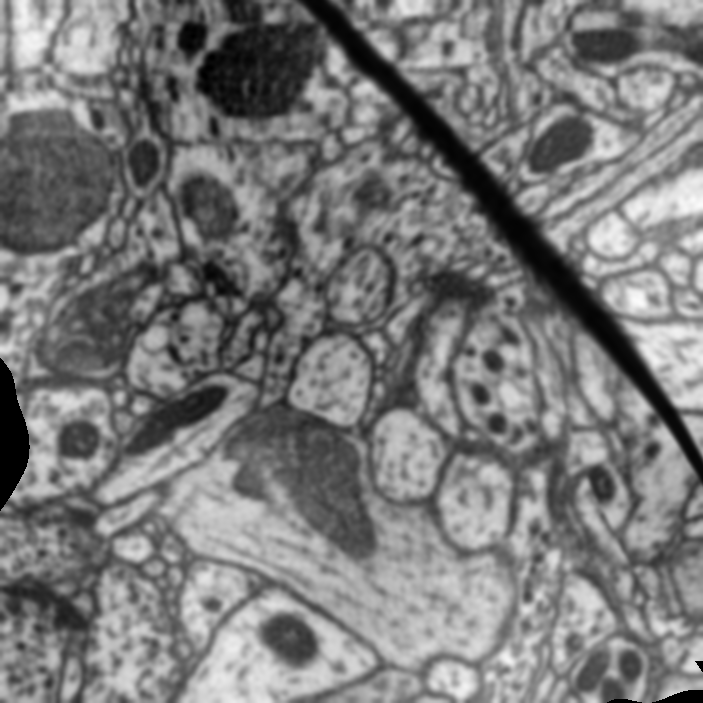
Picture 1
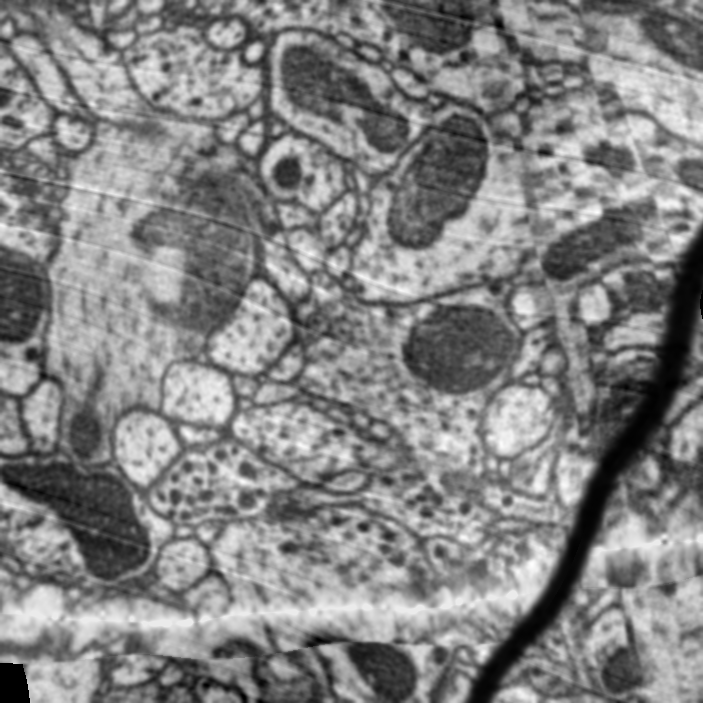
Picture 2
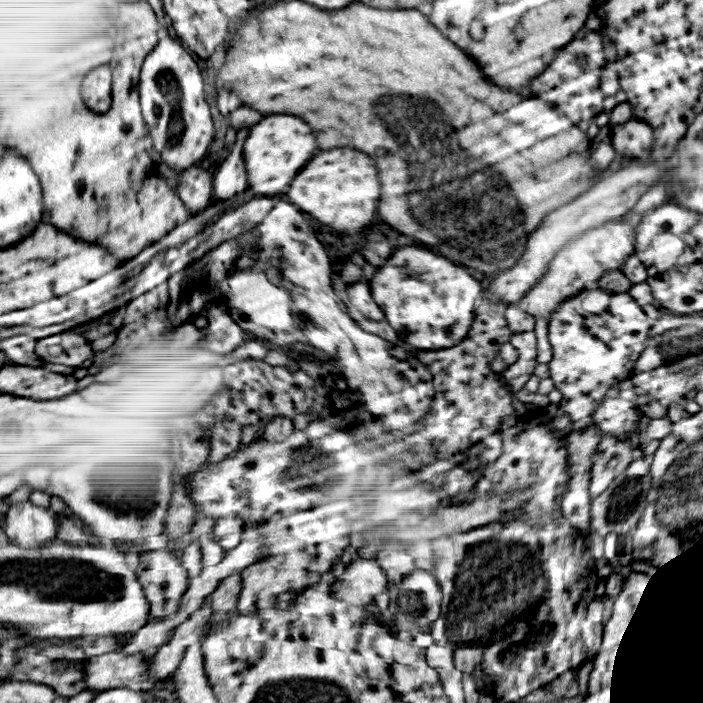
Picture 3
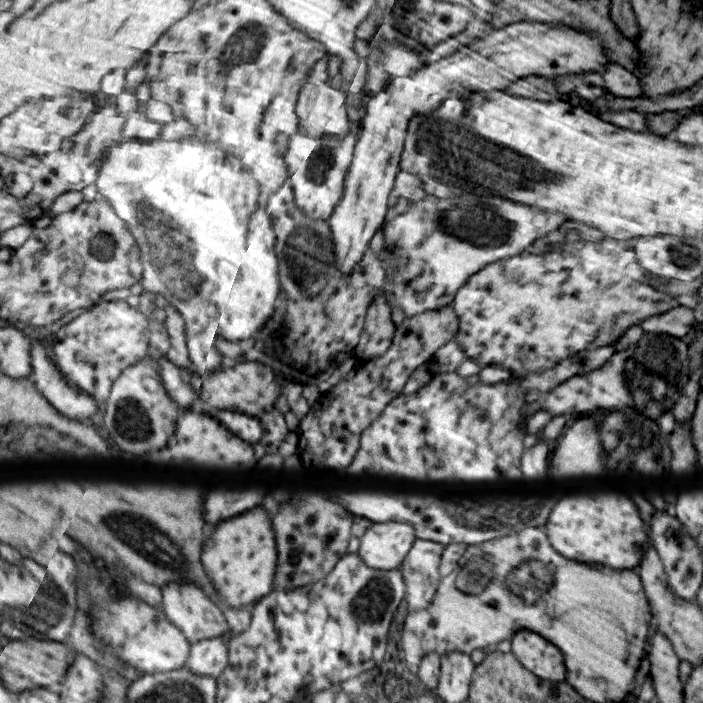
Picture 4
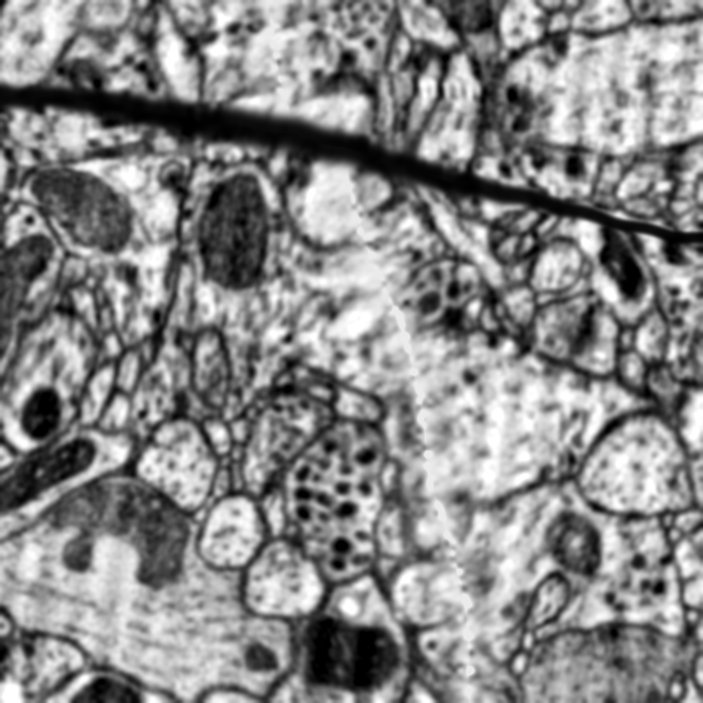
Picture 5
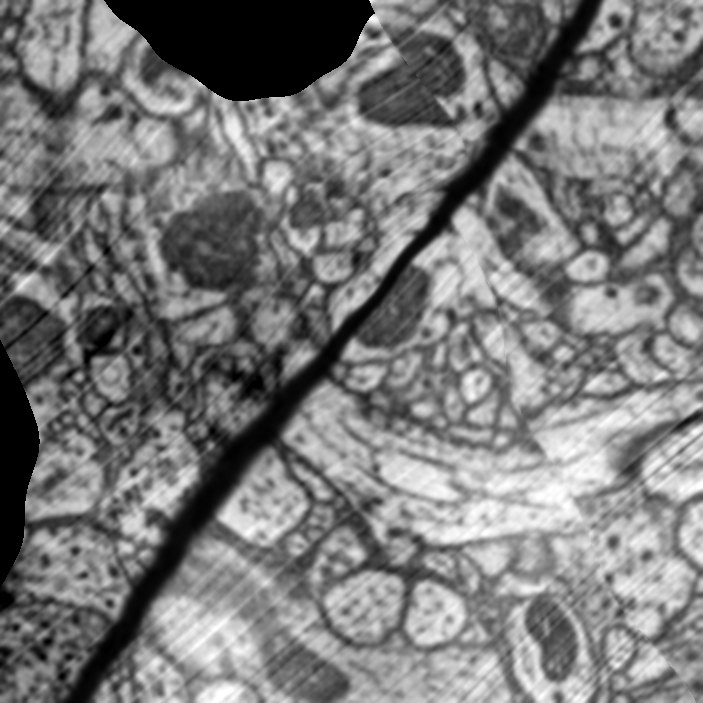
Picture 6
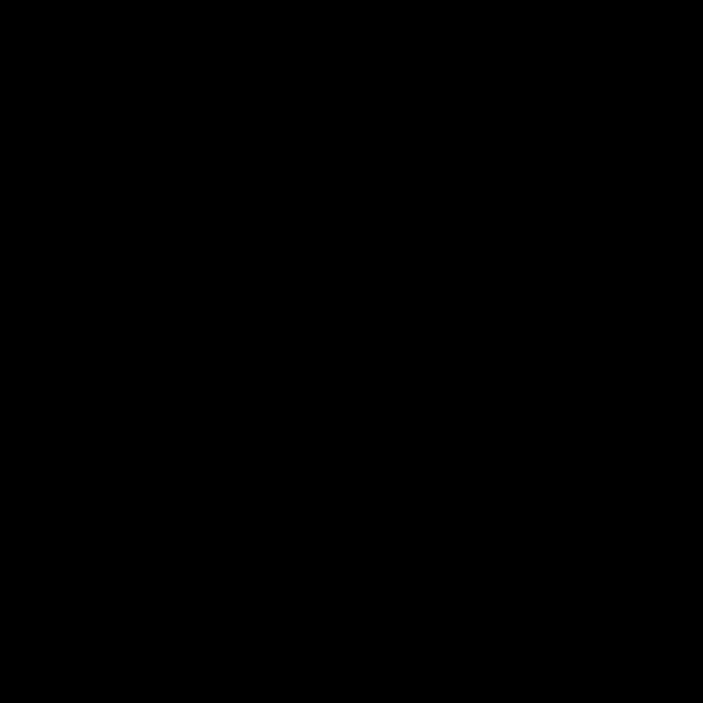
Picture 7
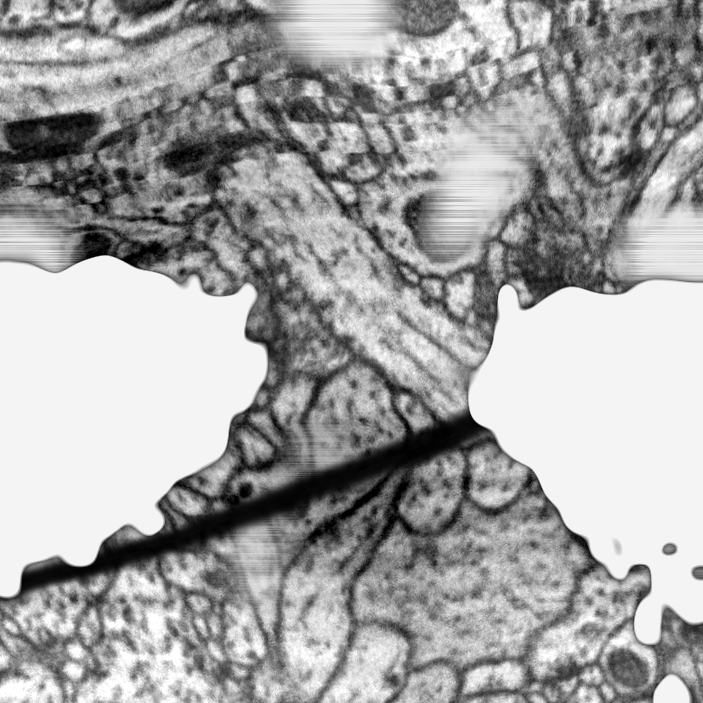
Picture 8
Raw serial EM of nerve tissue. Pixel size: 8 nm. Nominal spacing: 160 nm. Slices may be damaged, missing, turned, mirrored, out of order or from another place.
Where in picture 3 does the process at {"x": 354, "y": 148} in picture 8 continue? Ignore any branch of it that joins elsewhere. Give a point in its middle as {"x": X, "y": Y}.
{"x": 363, "y": 578}

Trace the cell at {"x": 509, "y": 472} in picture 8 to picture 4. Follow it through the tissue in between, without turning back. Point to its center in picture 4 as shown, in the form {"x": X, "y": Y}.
{"x": 243, "y": 562}

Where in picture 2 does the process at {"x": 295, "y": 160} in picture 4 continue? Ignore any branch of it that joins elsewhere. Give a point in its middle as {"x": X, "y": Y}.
{"x": 593, "y": 307}

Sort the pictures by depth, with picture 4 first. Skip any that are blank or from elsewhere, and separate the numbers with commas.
4, 2, 5, 1, 3, 6, 8

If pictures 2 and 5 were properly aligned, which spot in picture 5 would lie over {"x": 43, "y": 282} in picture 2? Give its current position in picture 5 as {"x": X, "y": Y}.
{"x": 106, "y": 676}

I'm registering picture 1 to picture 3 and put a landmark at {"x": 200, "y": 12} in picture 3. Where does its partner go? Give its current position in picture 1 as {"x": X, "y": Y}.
{"x": 582, "y": 616}

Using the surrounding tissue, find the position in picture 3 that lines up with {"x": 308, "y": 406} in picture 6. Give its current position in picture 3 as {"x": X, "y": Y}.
{"x": 366, "y": 379}

